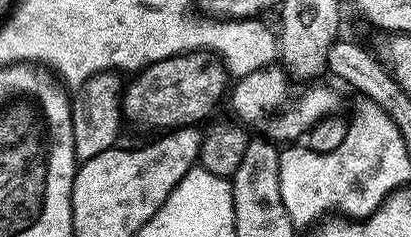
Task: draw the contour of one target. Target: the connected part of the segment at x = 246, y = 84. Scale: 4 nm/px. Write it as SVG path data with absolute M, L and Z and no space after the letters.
M273 64L237 79L233 83L228 102L230 100L230 110L235 114L233 117L242 118L238 120L247 131L255 130L255 135L275 144L294 144L308 135L322 118L337 115L342 110L342 98L332 87L314 85L318 84L303 85L306 87L301 94L294 87L297 86L295 79L291 78L281 65Z

